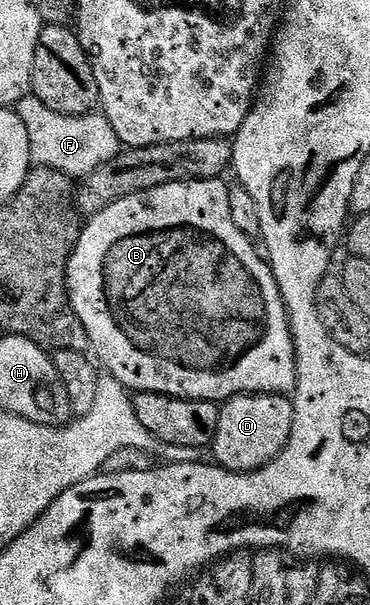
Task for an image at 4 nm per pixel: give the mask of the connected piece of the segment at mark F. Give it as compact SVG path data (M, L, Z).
M29 94L16 105L16 111L22 118L23 125L30 137L31 158L33 165L42 170L62 173L72 180L82 180L102 164L114 159L120 152L120 143L107 116L100 112L89 113L85 116L70 116L54 111L44 105L42 100Z

